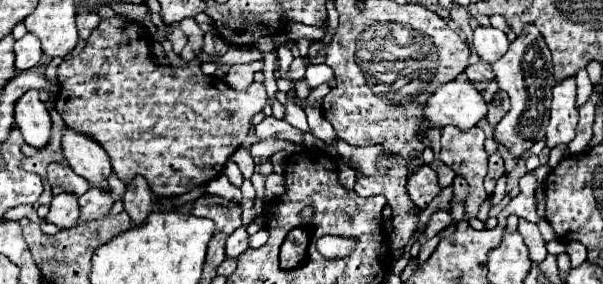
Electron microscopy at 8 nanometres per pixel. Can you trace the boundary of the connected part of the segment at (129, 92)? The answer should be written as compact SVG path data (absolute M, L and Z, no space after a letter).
M114 17L114 19L102 19L100 25L92 31L92 35L84 41L84 49L78 53L78 55L72 55L72 57L66 57L60 65L58 65L58 83L60 83L60 93L56 97L56 111L62 115L66 127L74 129L76 133L82 133L86 137L90 137L92 141L96 141L110 157L112 161L112 167L114 167L114 173L118 175L118 179L122 183L130 183L136 175L142 175L152 193L156 193L156 197L178 197L178 195L184 195L188 191L192 191L194 187L200 187L200 185L206 185L208 181L216 179L222 171L224 171L224 165L226 161L232 157L232 153L242 145L242 141L246 139L248 131L250 131L250 119L260 113L268 101L268 95L266 95L266 89L262 83L252 83L248 87L248 91L234 91L230 89L224 81L220 79L212 79L208 75L204 75L202 71L186 71L184 67L166 67L166 65L156 65L152 61L152 55L146 53L146 31L142 27L138 27L136 23L132 21L124 21L122 17Z

